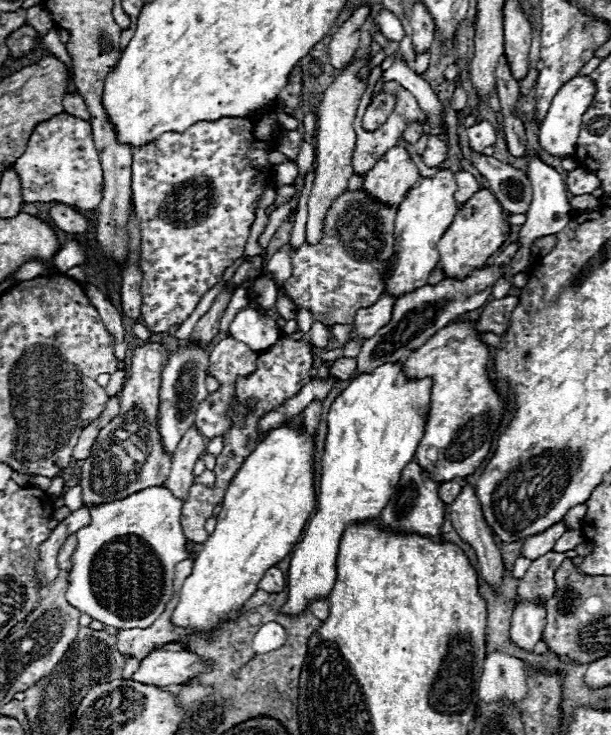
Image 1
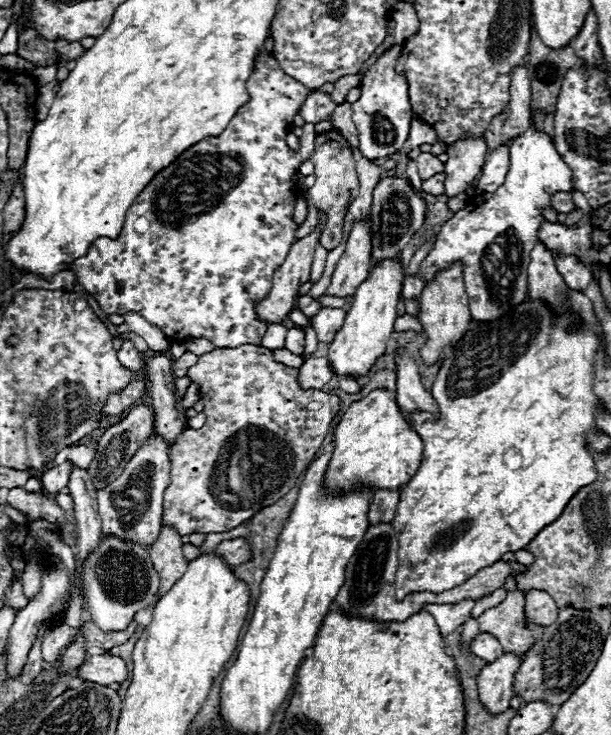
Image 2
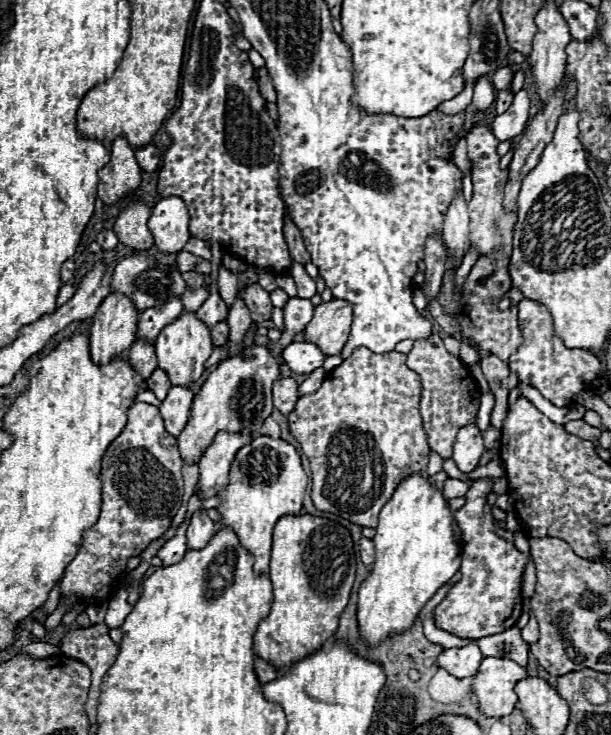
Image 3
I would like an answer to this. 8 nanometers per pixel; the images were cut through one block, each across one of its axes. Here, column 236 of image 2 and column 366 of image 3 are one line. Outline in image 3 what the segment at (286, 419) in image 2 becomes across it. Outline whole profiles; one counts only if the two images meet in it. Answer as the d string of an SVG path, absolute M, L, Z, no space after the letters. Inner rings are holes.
M356 348L340 366L336 366L328 378L324 380L324 384L314 392L314 394L306 394L298 400L296 408L290 412L288 416L288 424L290 424L290 432L294 434L294 438L300 442L302 446L302 452L306 454L306 458L310 460L310 470L312 470L312 500L314 500L314 506L318 510L324 510L324 512L332 512L332 514L338 514L358 526L370 526L370 528L376 528L378 524L378 514L382 510L382 506L386 504L386 500L390 500L392 492L396 490L396 486L410 474L416 474L416 472L426 472L426 464L428 464L428 454L430 454L430 446L428 446L428 440L426 440L426 432L422 430L422 418L420 418L420 412L418 412L418 404L420 404L420 394L422 394L422 384L418 380L418 374L412 372L408 366L406 366L406 354L400 354L400 352L386 352L386 354L376 354L376 352L370 352L368 348ZM346 428L356 428L360 432L368 432L372 436L346 436Z

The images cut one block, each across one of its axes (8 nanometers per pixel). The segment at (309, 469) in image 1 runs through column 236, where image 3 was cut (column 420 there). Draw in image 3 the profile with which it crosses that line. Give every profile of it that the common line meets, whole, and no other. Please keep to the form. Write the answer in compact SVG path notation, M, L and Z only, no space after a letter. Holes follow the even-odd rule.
M410 474L394 490L392 498L384 504L380 512L380 522L376 526L374 546L376 562L368 578L362 582L358 592L358 624L362 640L372 648L378 646L386 636L394 632L404 632L412 626L422 606L444 586L458 570L462 562L462 548L454 538L454 512L448 506L446 496L430 484L428 474Z

